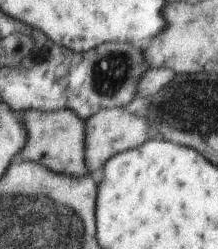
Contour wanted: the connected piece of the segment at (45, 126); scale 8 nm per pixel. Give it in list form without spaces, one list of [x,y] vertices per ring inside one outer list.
[[[29,109],[21,112],[21,122],[27,128],[27,144],[21,148],[17,158],[26,161],[39,162],[57,172],[68,176],[87,175],[85,166],[85,124],[75,112],[59,109],[53,111],[38,111]]]

